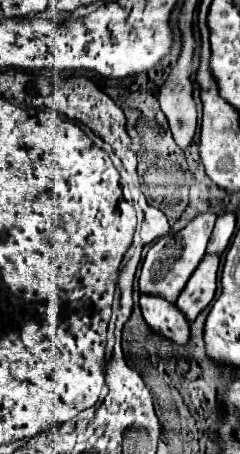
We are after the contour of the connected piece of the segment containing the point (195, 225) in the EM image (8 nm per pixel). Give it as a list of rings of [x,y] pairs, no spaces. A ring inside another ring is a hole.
[[[201,214],[195,220],[191,220],[181,232],[159,238],[151,246],[151,250],[147,252],[147,258],[143,262],[141,276],[139,276],[139,292],[157,294],[159,298],[169,298],[169,302],[175,302],[177,296],[181,294],[183,286],[187,284],[187,278],[191,278],[191,274],[199,266],[201,258],[205,256],[205,248],[207,248],[209,236],[213,232],[215,218],[217,218],[215,214]]]

